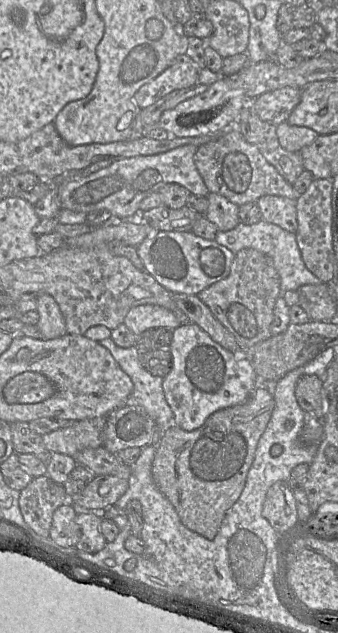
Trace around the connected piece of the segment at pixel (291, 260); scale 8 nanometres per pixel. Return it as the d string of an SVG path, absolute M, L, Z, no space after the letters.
M260 220L251 225L239 222L235 228L229 231L218 231L215 240L234 254L242 249L252 248L271 257L280 276L281 296L286 291L297 291L303 285L317 285L322 283L322 281L306 267L298 247L296 234L286 231L275 224L264 220Z

